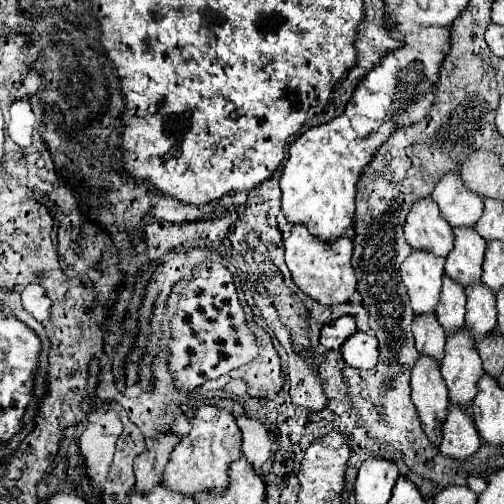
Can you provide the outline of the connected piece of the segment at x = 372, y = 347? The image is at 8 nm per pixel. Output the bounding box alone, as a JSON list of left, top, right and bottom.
[341,332,377,368]

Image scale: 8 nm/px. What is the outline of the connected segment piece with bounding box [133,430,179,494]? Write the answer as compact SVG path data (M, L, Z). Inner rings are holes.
M167 430L161 432L159 444L151 450L145 450L137 460L135 460L135 476L137 482L133 486L133 490L141 492L141 494L149 494L153 490L155 484L159 484L161 474L165 470L165 464L169 460L169 454L173 452L175 444L179 442L175 436L171 436Z

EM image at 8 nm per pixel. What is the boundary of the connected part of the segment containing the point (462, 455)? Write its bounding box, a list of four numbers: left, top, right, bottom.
[439,406,481,462]

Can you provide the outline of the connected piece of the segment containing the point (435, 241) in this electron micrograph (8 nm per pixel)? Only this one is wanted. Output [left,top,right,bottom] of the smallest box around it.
[405,198,455,258]

